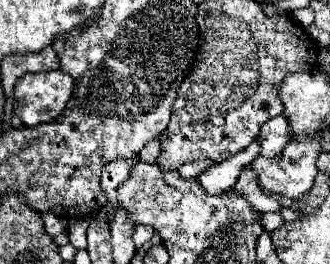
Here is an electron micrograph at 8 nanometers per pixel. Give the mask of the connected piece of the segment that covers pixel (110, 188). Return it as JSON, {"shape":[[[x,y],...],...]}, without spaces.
{"shape":[[[134,155],[134,157],[130,157],[130,159],[112,161],[110,165],[106,165],[106,167],[102,169],[100,187],[104,189],[104,193],[106,193],[106,197],[108,197],[108,205],[106,205],[108,211],[118,205],[118,201],[116,201],[116,189],[128,179],[128,173],[130,173],[130,169],[138,163],[138,159],[140,159],[140,157]]]}

